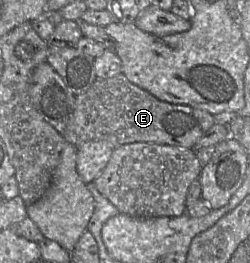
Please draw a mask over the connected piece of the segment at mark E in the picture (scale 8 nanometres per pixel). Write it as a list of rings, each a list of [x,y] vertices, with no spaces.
[[[120,73],[111,78],[97,78],[87,90],[76,96],[63,138],[76,147],[87,141],[105,141],[114,147],[149,142],[193,149],[214,123],[215,117],[211,113],[188,105],[161,101]]]

